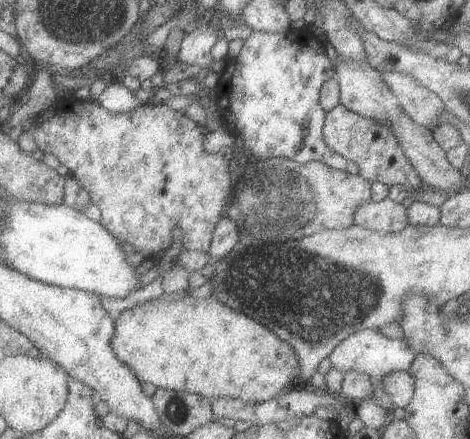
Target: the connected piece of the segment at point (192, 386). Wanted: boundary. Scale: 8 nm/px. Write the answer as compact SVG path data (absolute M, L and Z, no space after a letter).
M189 294L176 301L160 297L138 304L118 317L113 346L143 382L153 383L158 388L196 393L212 400L234 397L248 403L264 403L301 383L298 373L303 371L301 357L293 345L280 339L260 321L234 311L214 296L200 298Z

